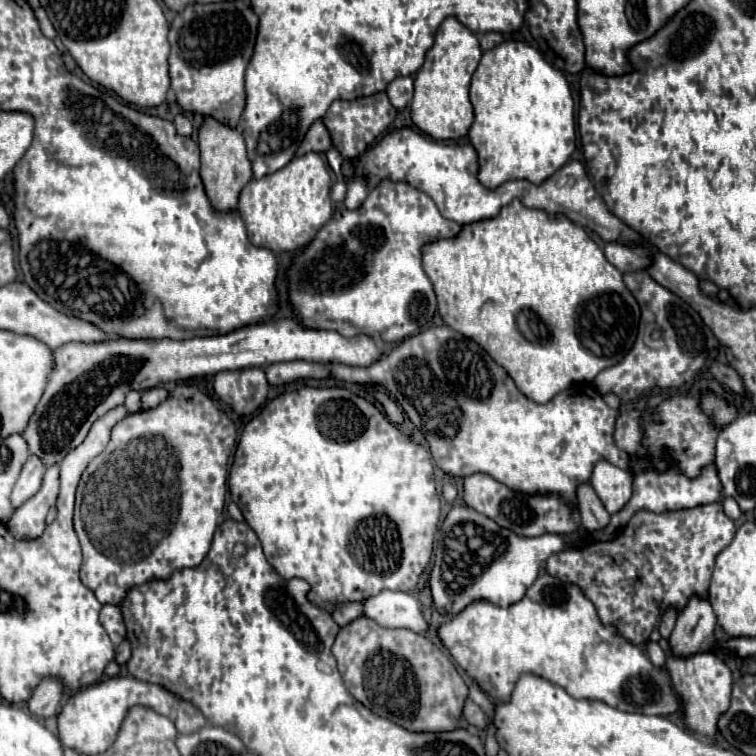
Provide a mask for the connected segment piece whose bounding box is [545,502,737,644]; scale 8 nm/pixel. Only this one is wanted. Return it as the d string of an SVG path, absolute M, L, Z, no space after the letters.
M721 502L695 506L687 510L667 510L659 514L641 510L629 520L629 524L613 542L593 542L583 548L569 548L551 554L545 562L545 568L551 576L581 586L585 596L589 596L591 602L597 606L599 618L605 624L615 624L619 632L625 634L625 638L629 638L633 644L641 644L649 638L651 630L659 626L661 614L667 608L683 610L685 602L695 592L707 596L705 588L709 588L715 558L733 540L735 532L735 522L725 516Z

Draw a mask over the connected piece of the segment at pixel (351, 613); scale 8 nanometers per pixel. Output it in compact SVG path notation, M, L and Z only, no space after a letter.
M349 602L345 606L337 606L337 610L333 612L333 620L339 624L339 626L347 626L349 622L357 620L359 616L363 616L363 606L359 602Z

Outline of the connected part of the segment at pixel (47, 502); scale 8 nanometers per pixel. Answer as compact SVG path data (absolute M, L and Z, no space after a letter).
M53 464L47 468L41 490L29 498L23 506L19 506L13 518L7 522L9 532L19 540L39 538L45 530L45 516L49 508L55 504L59 494L59 466Z

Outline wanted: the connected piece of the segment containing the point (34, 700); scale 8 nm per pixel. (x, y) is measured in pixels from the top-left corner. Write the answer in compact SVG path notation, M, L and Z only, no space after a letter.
M41 680L29 698L29 712L39 718L55 716L63 700L63 690L65 686L57 680Z

